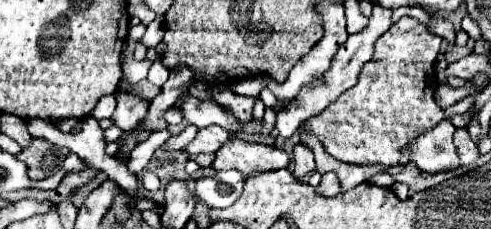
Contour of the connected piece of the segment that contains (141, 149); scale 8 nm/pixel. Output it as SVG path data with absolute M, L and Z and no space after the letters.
M167 129L157 131L157 133L151 133L145 141L141 141L141 143L131 151L131 157L129 157L129 161L127 161L127 169L129 169L133 175L139 175L139 173L145 169L145 165L149 163L153 151L155 151L157 147L161 147L169 137L171 137L171 133L169 133Z

